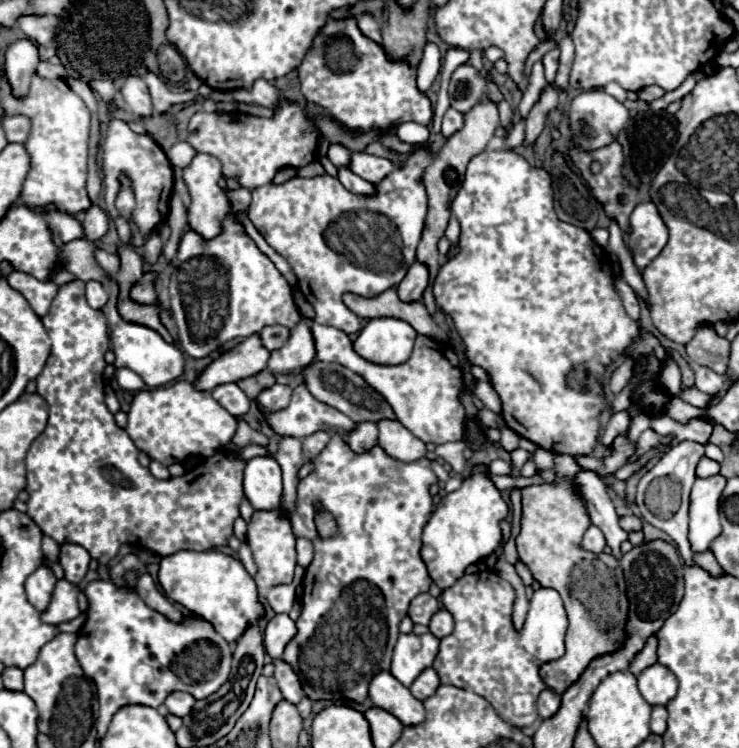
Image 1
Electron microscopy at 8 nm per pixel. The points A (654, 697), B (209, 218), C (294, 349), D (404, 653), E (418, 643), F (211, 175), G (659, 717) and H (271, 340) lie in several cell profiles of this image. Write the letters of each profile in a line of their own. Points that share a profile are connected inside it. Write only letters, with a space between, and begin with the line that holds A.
A
B F
C
D E
G
H

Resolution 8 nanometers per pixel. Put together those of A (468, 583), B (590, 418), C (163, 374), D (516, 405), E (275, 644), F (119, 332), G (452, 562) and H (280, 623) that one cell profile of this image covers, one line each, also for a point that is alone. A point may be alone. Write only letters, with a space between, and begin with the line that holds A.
A
B D
C F
E H
G

